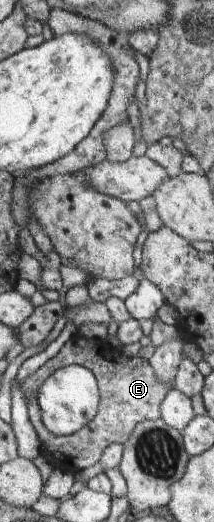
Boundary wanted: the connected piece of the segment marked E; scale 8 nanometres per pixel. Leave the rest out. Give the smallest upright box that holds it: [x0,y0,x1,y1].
[20,333,174,474]

